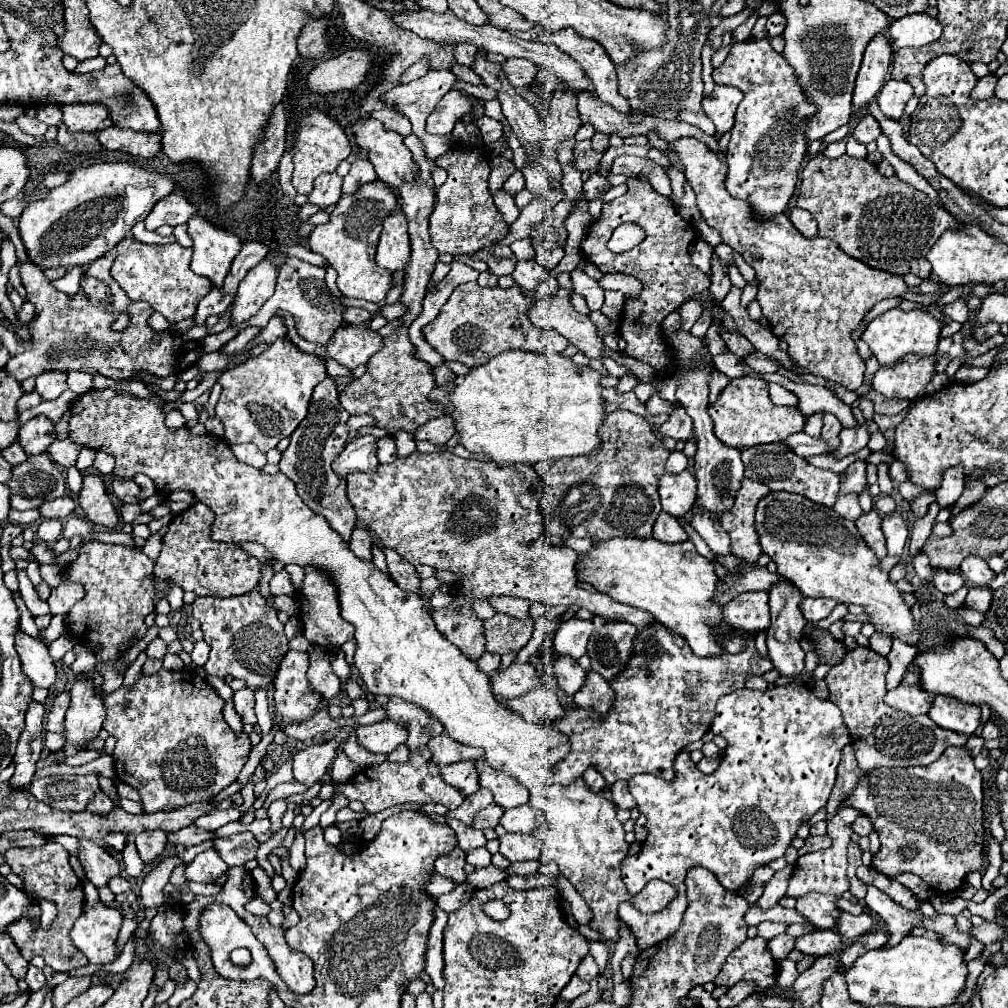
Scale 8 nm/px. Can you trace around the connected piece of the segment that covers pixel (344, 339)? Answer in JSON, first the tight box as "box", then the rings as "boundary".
{"box":[327,324,383,370],"boundary":[[[347,324],[333,332],[327,346],[329,346],[329,358],[353,370],[361,364],[367,364],[369,358],[383,348],[383,342],[377,332],[369,330],[369,326]]]}

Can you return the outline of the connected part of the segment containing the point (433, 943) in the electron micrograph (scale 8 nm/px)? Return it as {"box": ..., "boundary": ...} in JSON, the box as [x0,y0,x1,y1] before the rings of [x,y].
{"box":[427,908,447,990],"boundary":[[[437,908],[435,924],[429,932],[429,954],[427,954],[427,974],[433,980],[437,990],[443,990],[445,976],[443,976],[443,928],[447,924],[447,914]]]}

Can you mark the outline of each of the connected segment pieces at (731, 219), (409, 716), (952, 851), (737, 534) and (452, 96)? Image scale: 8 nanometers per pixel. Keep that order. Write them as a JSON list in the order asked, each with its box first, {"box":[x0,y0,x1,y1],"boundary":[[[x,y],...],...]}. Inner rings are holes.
[{"box":[671,138,911,390],"boundary":[[[697,138],[677,140],[671,148],[685,166],[685,178],[697,194],[703,220],[753,266],[759,282],[757,300],[763,316],[769,320],[773,334],[789,344],[787,350],[797,366],[795,372],[811,372],[839,382],[849,390],[857,390],[863,384],[865,362],[857,354],[851,332],[879,300],[903,298],[905,292],[911,292],[903,276],[875,270],[851,258],[829,238],[805,238],[789,222],[787,214],[757,222],[751,218],[751,206],[725,190],[727,166],[721,156],[709,152]]]},{"box":[385,698,443,752],"boundary":[[[391,698],[391,702],[385,706],[387,718],[407,728],[407,748],[411,752],[423,748],[433,736],[443,732],[443,726],[439,720],[435,720],[429,712],[425,712],[421,706],[405,702],[401,698]]]},{"box":[845,748,985,890],"boundary":[[[947,748],[933,764],[904,768],[877,768],[845,804],[859,808],[871,818],[881,840],[881,850],[873,856],[873,868],[885,876],[913,872],[933,890],[959,888],[969,872],[981,872],[985,866],[985,812],[983,812],[983,776],[973,764],[973,756],[965,748]],[[903,844],[915,844],[919,854],[913,860],[903,860],[897,850]]]},{"box":[721,478,771,564],"boundary":[[[743,478],[741,490],[737,490],[733,510],[729,510],[729,514],[725,514],[725,518],[721,518],[721,526],[731,536],[733,554],[743,558],[749,564],[757,562],[757,558],[761,556],[759,538],[753,528],[753,516],[755,516],[757,502],[767,492],[771,492],[771,490],[765,484]]]},{"box":[427,90,481,134],"boundary":[[[451,90],[445,98],[437,104],[433,114],[427,118],[427,132],[429,134],[451,134],[453,126],[467,114],[473,114],[475,104],[481,102],[479,98],[463,92]]]}]

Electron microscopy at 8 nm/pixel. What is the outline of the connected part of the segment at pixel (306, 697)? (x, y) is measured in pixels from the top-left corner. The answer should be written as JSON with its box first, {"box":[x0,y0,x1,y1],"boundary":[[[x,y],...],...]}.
{"box":[273,650,325,722],"boundary":[[[289,650],[273,680],[275,708],[283,722],[303,722],[311,718],[325,698],[315,692],[307,680],[309,654]]]}

